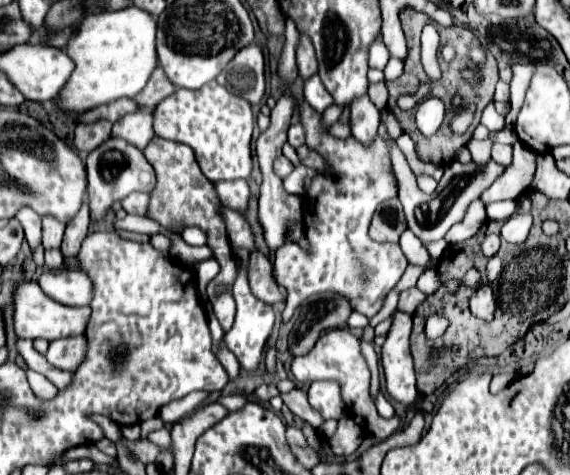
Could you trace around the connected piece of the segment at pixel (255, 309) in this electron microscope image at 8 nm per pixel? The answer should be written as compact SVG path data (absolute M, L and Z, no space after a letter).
M235 251L235 257L239 261L239 275L237 275L232 287L232 294L236 302L236 315L233 327L224 335L224 341L228 349L239 359L239 363L245 365L247 371L255 371L261 361L261 353L265 349L265 343L271 335L271 329L275 323L275 313L273 313L271 305L259 301L249 289L249 283L247 283L249 251Z

